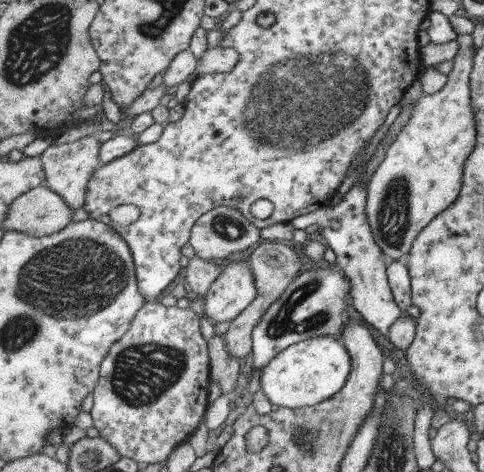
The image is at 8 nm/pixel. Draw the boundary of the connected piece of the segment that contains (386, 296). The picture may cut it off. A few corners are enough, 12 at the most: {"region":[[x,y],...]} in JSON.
{"region":[[364,162],[348,192],[293,220],[319,226],[379,332],[402,315],[366,215]]}

